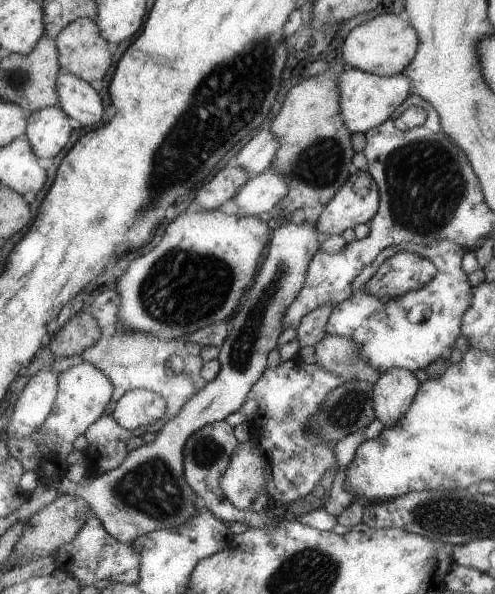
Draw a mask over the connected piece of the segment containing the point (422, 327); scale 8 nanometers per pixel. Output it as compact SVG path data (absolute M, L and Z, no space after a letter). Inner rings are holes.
M441 241L441 242L430 242L427 244L422 243L401 243L400 245L393 245L392 247L389 247L376 258L376 261L369 266L366 266L357 278L354 278L354 281L352 282L353 287L353 296L351 298L348 298L347 300L344 300L342 303L336 304L333 314L331 315L330 321L328 322L328 334L332 335L339 335L339 336L345 336L345 337L351 337L356 340L356 343L362 344L362 351L364 352L363 356L366 358L366 361L373 365L379 372L385 372L386 370L391 370L394 368L406 368L409 370L412 370L415 372L415 370L425 370L425 368L429 368L435 360L439 360L439 358L442 358L445 363L449 363L452 361L456 355L458 354L457 349L455 346L457 346L457 340L461 338L462 335L462 322L464 314L467 312L467 309L469 308L470 302L472 301L472 286L469 284L469 278L467 278L467 274L463 272L463 268L461 268L461 260L463 260L463 254L465 254L465 249L462 246L459 246L456 242L453 241ZM397 251L409 251L409 252L415 252L415 254L418 254L420 257L423 257L424 259L429 259L433 261L436 264L436 267L438 268L438 273L434 276L434 279L427 284L427 286L424 286L423 288L420 288L419 290L412 290L411 292L407 292L407 294L404 294L403 296L384 296L384 295L378 295L375 296L373 294L369 294L367 292L367 282L375 276L375 272L393 256L393 254L397 254Z

